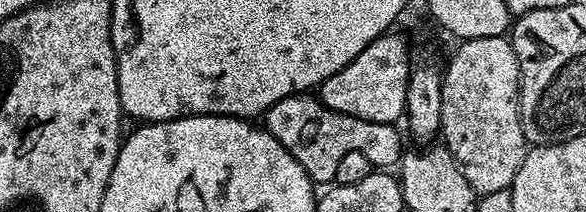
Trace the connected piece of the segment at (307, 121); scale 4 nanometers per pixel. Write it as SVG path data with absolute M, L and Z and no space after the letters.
M309 92L292 94L276 102L270 110L265 111L263 126L271 136L275 136L275 140L279 140L279 144L283 144L283 148L287 148L287 152L291 152L291 156L295 156L295 160L299 160L299 164L303 164L307 176L314 184L332 183L335 179L335 171L339 168L339 160L343 160L347 152L363 152L363 156L367 156L367 160L374 168L396 167L403 157L401 134L394 123L359 120L359 116L347 116L343 112L335 112L322 104L320 97Z

